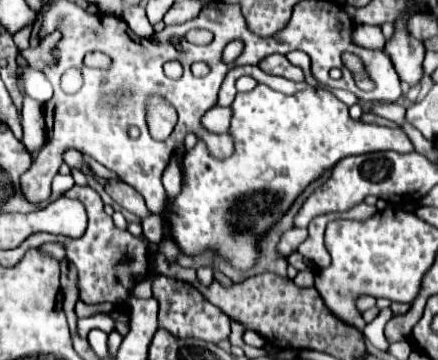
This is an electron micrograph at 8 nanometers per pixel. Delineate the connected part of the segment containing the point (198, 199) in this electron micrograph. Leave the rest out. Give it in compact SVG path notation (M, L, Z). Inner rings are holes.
M259 84L247 94L237 94L231 108L233 120L229 132L235 140L233 156L227 160L215 160L207 152L207 146L199 140L199 144L185 154L185 186L169 208L165 220L171 224L175 242L183 248L185 254L197 254L209 248L211 252L227 258L235 268L241 270L247 270L255 264L261 232L267 232L289 210L293 200L327 168L333 168L337 160L379 150L415 150L401 128L385 128L351 120L343 102L339 102L331 92L315 90L311 86L293 96L287 96Z

